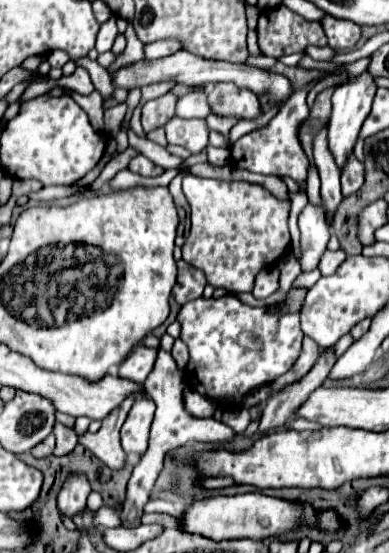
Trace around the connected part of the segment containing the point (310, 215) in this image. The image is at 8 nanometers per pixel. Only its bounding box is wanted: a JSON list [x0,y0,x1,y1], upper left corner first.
[299,204,331,272]

